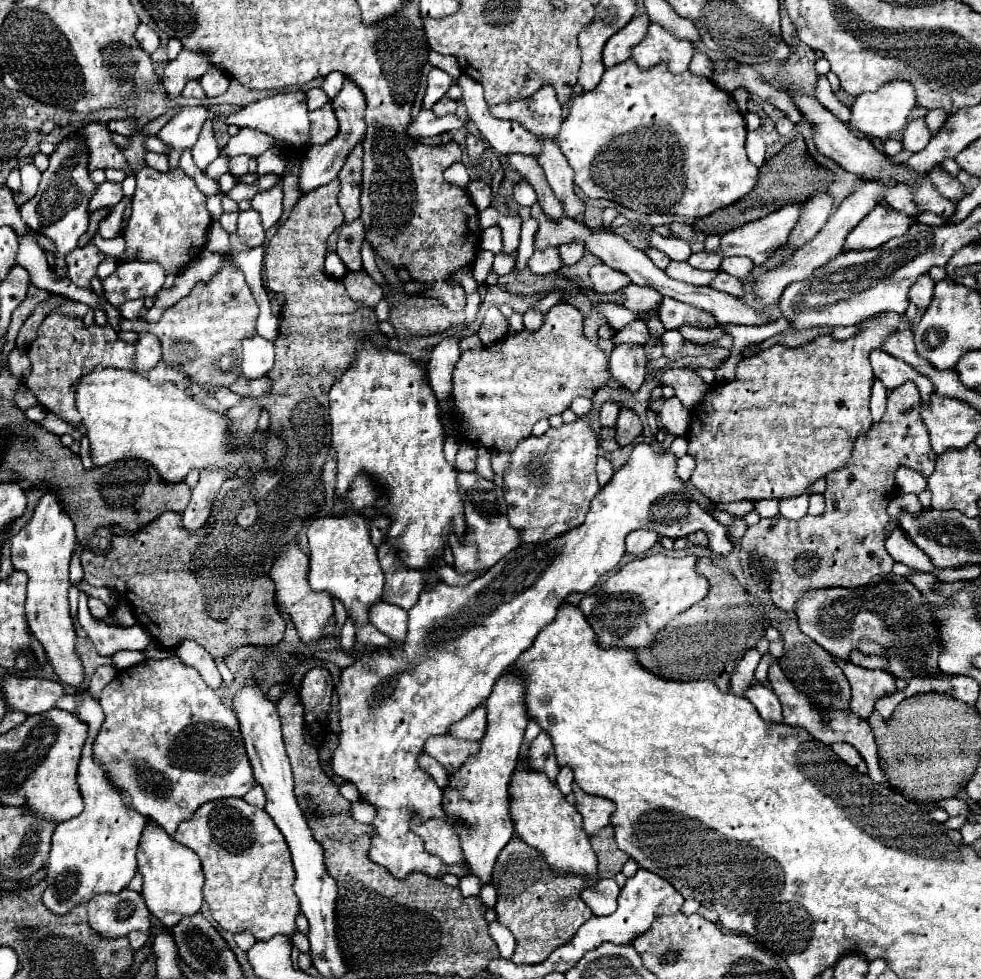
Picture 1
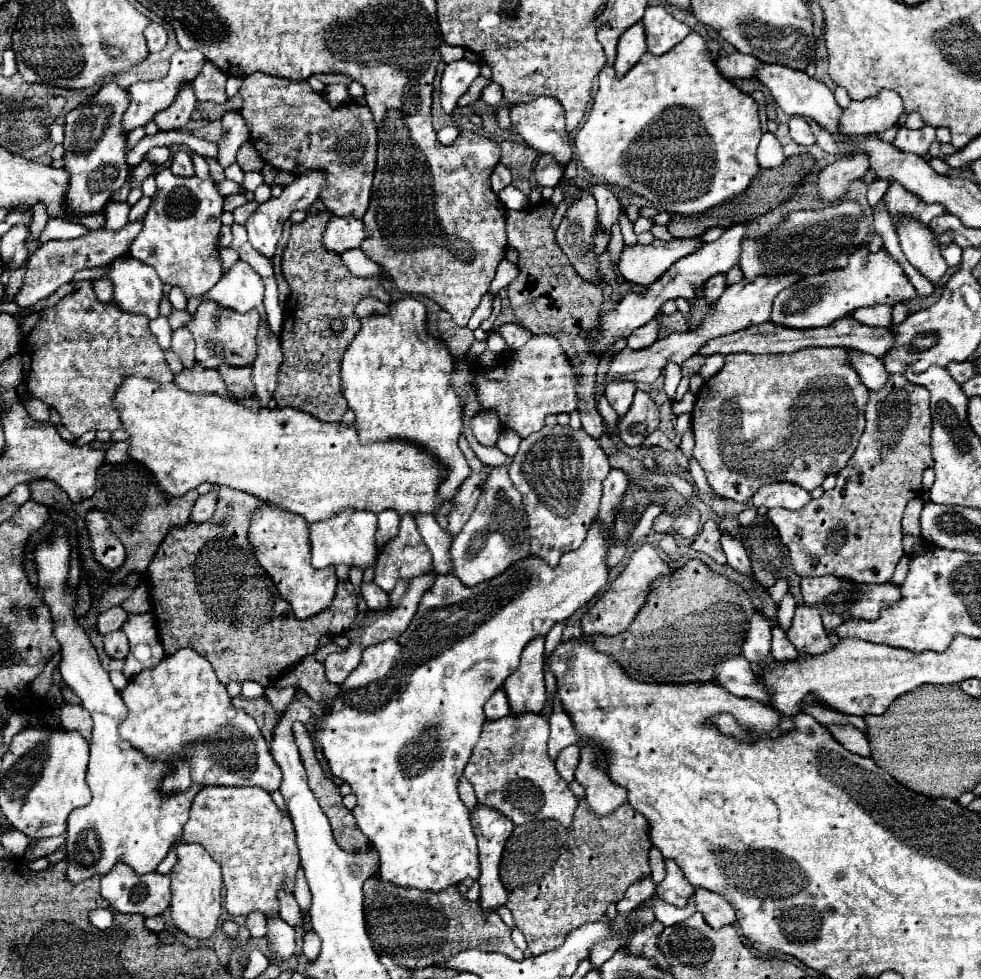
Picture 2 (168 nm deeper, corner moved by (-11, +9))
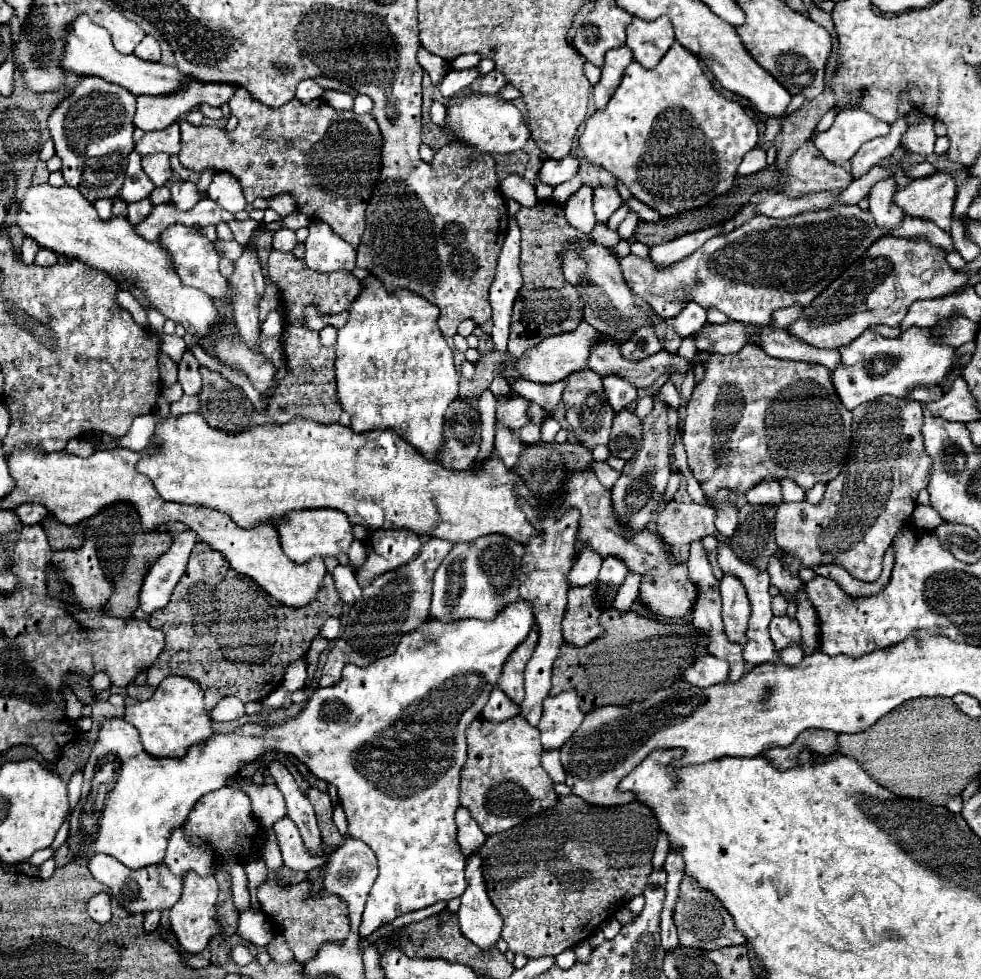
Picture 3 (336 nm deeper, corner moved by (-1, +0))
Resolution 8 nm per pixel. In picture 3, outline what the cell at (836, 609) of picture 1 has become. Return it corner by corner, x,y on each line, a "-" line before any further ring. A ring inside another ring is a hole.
772,555
766,571
770,575
770,583
772,585
776,585
780,591
790,593
796,599
796,591
802,587
802,581
800,581
798,575
792,575
788,567
784,567
780,555

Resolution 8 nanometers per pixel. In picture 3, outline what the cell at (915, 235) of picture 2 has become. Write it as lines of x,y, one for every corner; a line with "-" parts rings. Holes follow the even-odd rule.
884,179
872,187
868,201
870,201
870,213
876,219
876,225
892,229
902,223
904,211
894,205
894,193
896,193
896,179

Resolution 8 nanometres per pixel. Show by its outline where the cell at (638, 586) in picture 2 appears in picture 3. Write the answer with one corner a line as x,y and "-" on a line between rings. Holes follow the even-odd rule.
596,583
590,587
572,587
568,591
568,609
562,621
564,641
574,647
582,647
600,637
600,615
602,613
596,605

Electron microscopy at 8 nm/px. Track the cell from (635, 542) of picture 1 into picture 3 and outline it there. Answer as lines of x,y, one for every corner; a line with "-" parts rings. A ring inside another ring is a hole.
670,501
658,513
658,533
670,547
682,547
706,535
716,535
714,511
698,503

